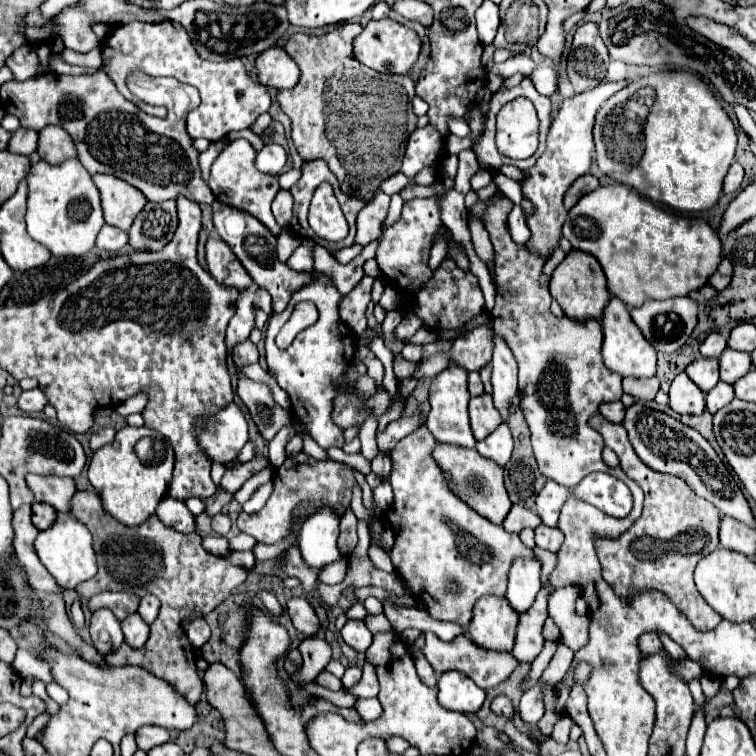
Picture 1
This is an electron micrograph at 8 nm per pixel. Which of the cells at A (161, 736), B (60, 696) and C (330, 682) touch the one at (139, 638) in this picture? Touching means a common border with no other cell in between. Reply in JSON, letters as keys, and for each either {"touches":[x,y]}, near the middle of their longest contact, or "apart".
{"A":"apart","B":"apart","C":"apart"}

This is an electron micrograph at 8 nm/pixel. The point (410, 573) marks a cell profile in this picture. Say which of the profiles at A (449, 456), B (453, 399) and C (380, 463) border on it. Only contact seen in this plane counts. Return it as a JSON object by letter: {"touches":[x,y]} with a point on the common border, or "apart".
{"A":{"touches":[457,494]},"B":{"touches":[431,433]},"C":{"touches":[390,466]}}

